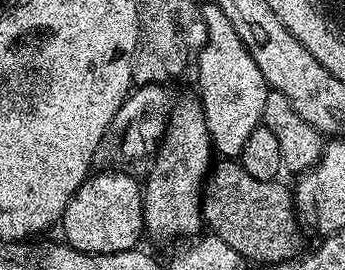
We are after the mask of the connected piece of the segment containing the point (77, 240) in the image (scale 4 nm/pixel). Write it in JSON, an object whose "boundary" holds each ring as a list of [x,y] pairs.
{"boundary":[[[120,170],[93,173],[78,188],[62,219],[63,241],[87,254],[113,254],[137,249],[145,237],[144,196],[139,181]]]}

